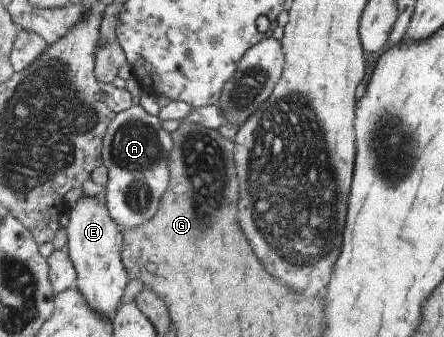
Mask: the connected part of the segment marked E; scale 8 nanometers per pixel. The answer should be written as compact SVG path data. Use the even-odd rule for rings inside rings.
M99 196L82 197L70 208L66 249L78 271L77 287L90 303L90 307L96 313L102 313L102 317L106 319L110 319L114 309L120 305L130 281L122 253L124 232L110 215L106 203L99 202Z

